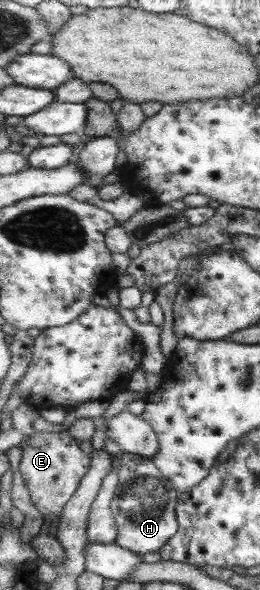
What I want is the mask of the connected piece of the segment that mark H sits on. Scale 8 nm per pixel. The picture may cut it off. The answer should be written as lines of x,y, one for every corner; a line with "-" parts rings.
125,454
118,465
119,490
112,505
119,526
118,546
138,553
159,552
179,532
179,490
162,475
153,459

